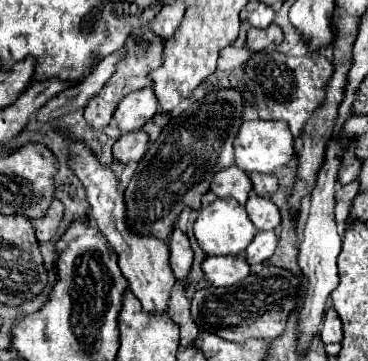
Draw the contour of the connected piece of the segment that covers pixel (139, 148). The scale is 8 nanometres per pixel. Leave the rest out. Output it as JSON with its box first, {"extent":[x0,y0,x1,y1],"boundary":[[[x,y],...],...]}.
{"extent":[113,131,149,163],"boundary":[[[133,131],[133,133],[125,133],[121,135],[115,145],[113,145],[113,157],[121,163],[129,163],[129,161],[139,161],[147,149],[149,137],[143,131]]]}

